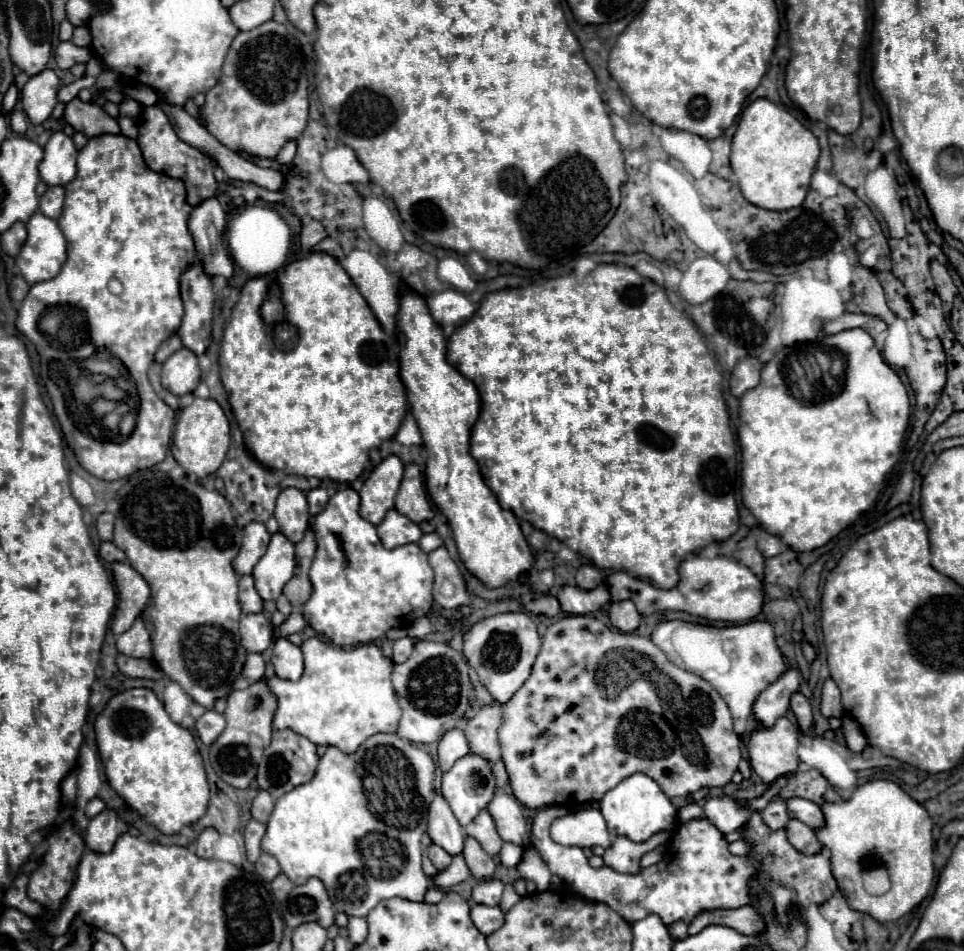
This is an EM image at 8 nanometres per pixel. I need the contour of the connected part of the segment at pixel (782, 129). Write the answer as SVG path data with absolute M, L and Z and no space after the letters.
M756 99L742 111L738 121L738 129L732 137L730 165L742 195L750 203L770 211L786 211L802 205L810 189L810 177L816 169L818 155L820 147L812 131L786 109L768 99Z

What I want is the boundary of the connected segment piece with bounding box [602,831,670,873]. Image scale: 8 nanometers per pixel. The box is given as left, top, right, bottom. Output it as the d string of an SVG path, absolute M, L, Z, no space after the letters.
M668 831L656 833L654 837L650 837L650 841L642 841L642 843L634 843L628 837L616 837L614 843L602 855L604 865L612 867L618 873L638 873L642 869L640 867L642 855L668 841L668 837L670 837Z

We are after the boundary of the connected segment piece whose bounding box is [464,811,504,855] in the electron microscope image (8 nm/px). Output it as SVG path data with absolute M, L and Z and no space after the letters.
M488 811L478 813L478 817L474 817L474 821L468 827L464 827L464 831L468 835L472 835L482 845L482 849L490 855L498 855L502 845L504 845L504 841L500 839L500 835L496 831L494 819Z

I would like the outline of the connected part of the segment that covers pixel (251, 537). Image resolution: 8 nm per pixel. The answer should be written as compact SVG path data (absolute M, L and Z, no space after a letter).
M250 523L244 527L244 539L238 557L234 559L234 569L238 575L250 575L254 565L266 553L270 541L270 533L266 531L264 523Z

